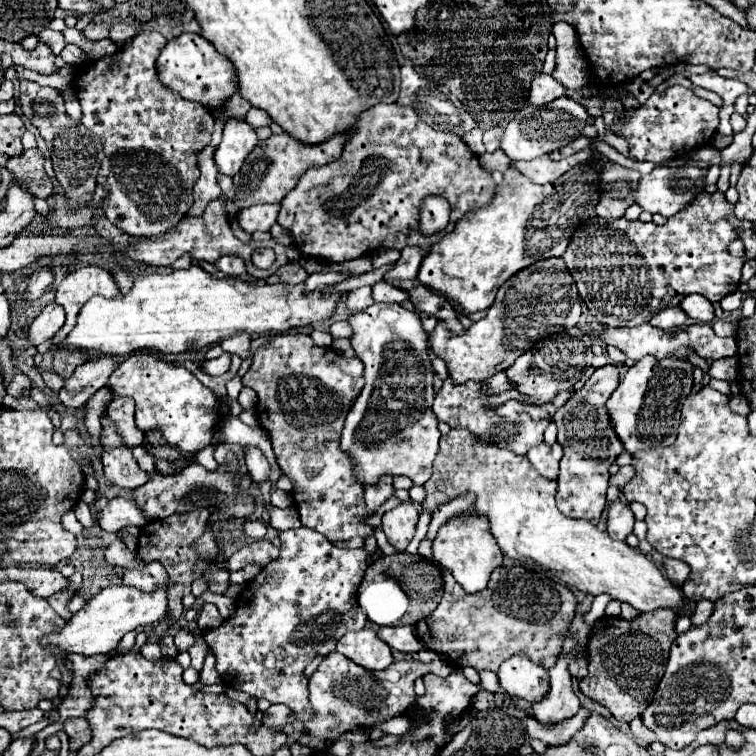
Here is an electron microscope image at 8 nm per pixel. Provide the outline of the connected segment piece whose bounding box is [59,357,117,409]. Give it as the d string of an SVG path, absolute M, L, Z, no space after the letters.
M101 357L97 361L87 361L75 369L75 373L65 381L59 391L59 399L65 407L75 409L83 407L89 397L107 385L109 375L117 367L117 361L111 357Z

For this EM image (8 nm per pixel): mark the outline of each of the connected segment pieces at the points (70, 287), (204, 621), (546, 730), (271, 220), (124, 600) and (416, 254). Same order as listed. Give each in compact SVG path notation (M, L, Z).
M99 265L77 267L75 271L67 273L65 279L59 283L55 301L65 309L67 321L59 329L59 333L53 337L55 347L69 333L69 329L75 327L75 319L77 319L79 309L83 307L83 301L87 301L87 297L91 297L95 293L99 293L103 297L115 297L119 293L119 287L115 285L113 273L99 267Z
M205 603L199 611L199 617L197 617L199 629L201 631L211 631L211 629L217 629L221 623L223 623L223 617L221 617L219 609L213 603Z
M579 709L577 715L573 715L571 719L563 721L563 723L557 723L557 725L551 725L551 727L543 727L537 723L537 719L529 717L527 721L527 733L531 739L541 739L543 743L547 745L563 745L567 741L571 741L571 737L583 727L585 719L589 717L589 711L587 709Z
M253 205L239 213L239 225L247 231L269 231L277 221L279 205Z
M167 581L163 585L157 585L151 593L143 593L141 589L127 587L123 583L109 585L101 593L97 593L79 613L75 613L63 631L51 633L49 637L43 637L43 645L59 647L65 653L81 653L81 655L97 655L97 653L109 653L117 647L121 637L137 625L153 625L159 619L167 615L167 591L173 583Z
M409 247L405 249L405 257L401 257L385 275L383 275L383 281L405 281L405 279L417 279L417 271L419 271L419 265L423 261L423 255L427 251L423 249L417 249L417 247Z

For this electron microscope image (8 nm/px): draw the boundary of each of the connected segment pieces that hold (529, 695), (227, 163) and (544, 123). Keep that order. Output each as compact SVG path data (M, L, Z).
M515 653L497 671L501 689L515 697L523 697L531 703L543 699L549 689L547 669L529 661L527 655Z
M229 121L223 129L223 141L215 151L217 171L223 175L239 173L249 151L257 145L255 129L245 121Z
M559 97L557 101L551 101L549 105L527 105L519 117L515 117L513 121L509 121L509 125L505 127L503 139L499 149L511 159L523 159L523 161L531 161L537 159L545 153L551 153L555 149L561 149L565 145L569 145L573 139L577 139L579 135L583 135L583 127L587 123L587 111L583 105L579 105L577 101L569 99L569 97Z

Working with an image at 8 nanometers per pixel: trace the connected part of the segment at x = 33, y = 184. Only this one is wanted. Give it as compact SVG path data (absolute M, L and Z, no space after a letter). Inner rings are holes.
M35 147L23 151L19 157L11 157L5 167L13 171L13 181L27 187L31 193L35 193L35 197L47 199L53 195L53 183L45 173L43 165L45 165L45 157Z

